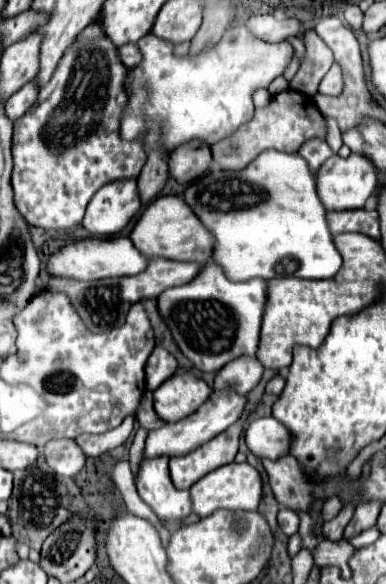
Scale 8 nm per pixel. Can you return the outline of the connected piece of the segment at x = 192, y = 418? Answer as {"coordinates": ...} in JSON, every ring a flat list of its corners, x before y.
{"coordinates":[[233,389,213,391,209,401,205,401,205,405,201,405,201,409,197,409,197,413,193,413,193,415,189,415,189,417,173,423,173,425,167,423,165,427,161,427,157,431,149,431,143,455,145,457,161,457,161,455,173,457,173,455,185,455,185,453,197,449,199,445,203,445,205,441,213,439,215,435,225,431,229,425,233,425,241,417,245,403,247,403,247,397,235,393]]}

